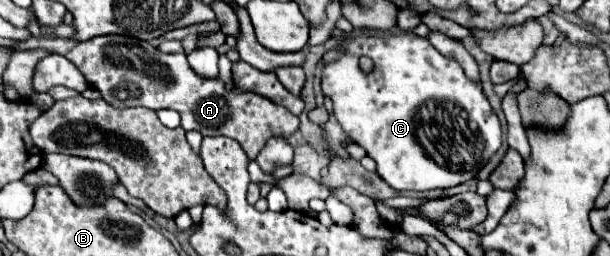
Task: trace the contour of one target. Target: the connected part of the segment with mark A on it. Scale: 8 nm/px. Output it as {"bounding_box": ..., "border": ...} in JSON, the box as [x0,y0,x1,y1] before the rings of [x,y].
{"bounding_box":[65,34,299,160],"border":[[[109,34],[109,36],[97,36],[87,42],[81,42],[75,46],[71,52],[65,54],[67,60],[71,60],[85,76],[91,88],[99,90],[103,100],[117,106],[147,106],[151,110],[161,110],[161,108],[171,108],[181,114],[181,126],[185,130],[199,130],[203,136],[229,136],[241,144],[249,160],[255,160],[257,154],[263,150],[269,138],[273,136],[283,136],[289,138],[297,128],[299,128],[299,118],[287,112],[283,106],[273,104],[271,100],[251,94],[251,92],[239,92],[239,90],[225,90],[223,82],[219,78],[215,80],[203,80],[195,76],[191,66],[187,64],[185,54],[161,54],[155,46],[143,40],[135,40],[131,36],[121,36],[121,34]]]}

